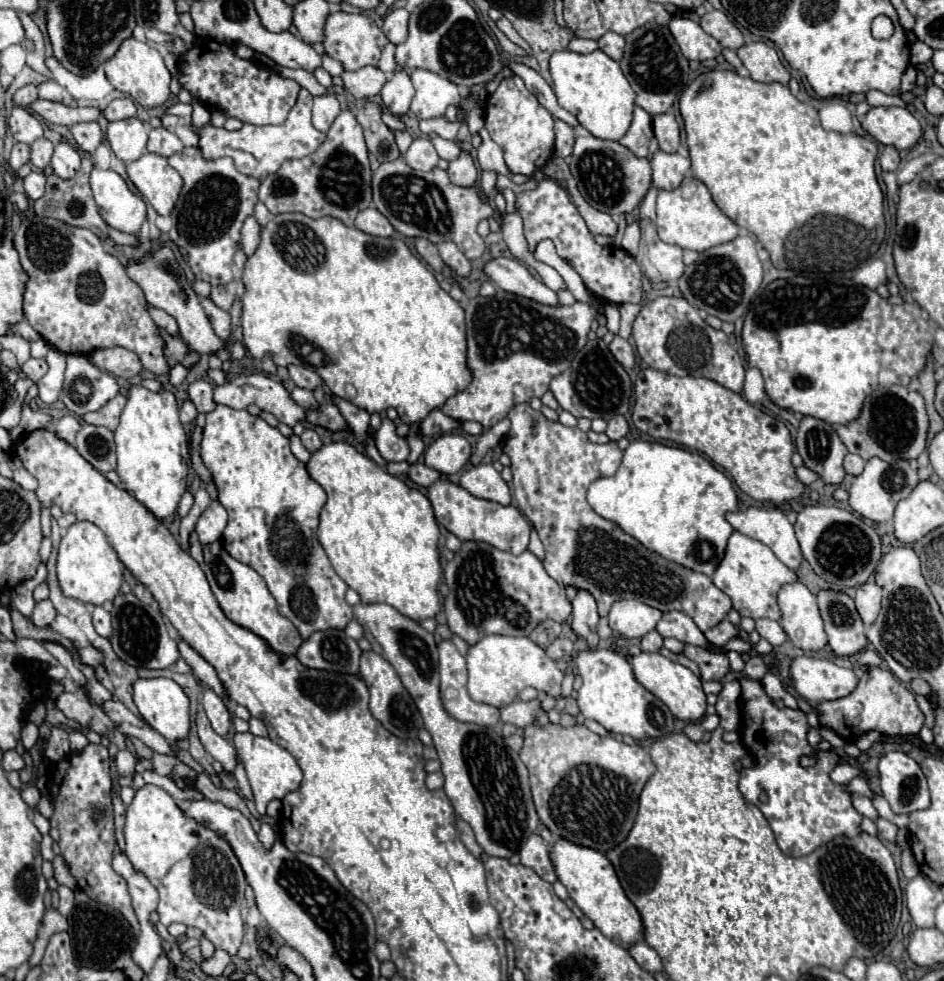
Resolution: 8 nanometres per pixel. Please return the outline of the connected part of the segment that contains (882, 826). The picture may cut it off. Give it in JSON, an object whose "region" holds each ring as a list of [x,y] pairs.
{"region":[[[878,817],[874,823],[876,823],[876,827],[878,827],[880,837],[884,837],[884,839],[888,839],[888,841],[892,841],[892,843],[894,843],[898,827],[896,827],[894,823],[890,823],[890,821],[886,821],[886,819],[882,819],[882,817]]]}

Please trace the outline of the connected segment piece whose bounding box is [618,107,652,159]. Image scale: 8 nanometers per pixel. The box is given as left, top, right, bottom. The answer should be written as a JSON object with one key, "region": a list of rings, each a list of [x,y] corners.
{"region":[[[634,107],[632,125],[618,143],[628,147],[636,157],[644,159],[644,157],[648,157],[650,139],[652,139],[652,117],[642,107]]]}

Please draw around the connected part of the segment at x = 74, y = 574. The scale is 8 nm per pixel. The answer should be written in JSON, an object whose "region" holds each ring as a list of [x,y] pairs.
{"region":[[[76,521],[68,527],[66,535],[62,537],[58,545],[58,581],[62,587],[62,593],[66,597],[92,603],[92,605],[104,605],[116,597],[122,585],[122,571],[124,565],[118,559],[114,547],[108,543],[106,535],[90,521]]]}

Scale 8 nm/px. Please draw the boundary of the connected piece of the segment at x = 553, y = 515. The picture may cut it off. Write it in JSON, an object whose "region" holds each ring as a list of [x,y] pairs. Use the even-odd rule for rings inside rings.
{"region":[[[520,403],[520,405],[512,407],[508,413],[508,419],[510,419],[512,427],[510,427],[508,437],[502,445],[502,451],[512,461],[510,467],[512,467],[512,475],[514,475],[514,481],[512,481],[514,497],[518,501],[520,511],[528,517],[528,521],[538,531],[540,541],[544,543],[544,549],[546,549],[546,559],[544,559],[546,573],[558,585],[562,585],[562,587],[574,585],[576,589],[590,591],[598,603],[600,617],[608,615],[608,609],[614,601],[638,599],[654,609],[660,609],[662,613],[676,609],[676,611],[690,615],[700,631],[708,631],[726,619],[728,611],[732,609],[732,601],[724,591],[714,587],[714,583],[708,575],[696,573],[684,565],[664,559],[658,553],[652,553],[640,541],[626,535],[618,525],[600,517],[588,505],[586,491],[588,491],[590,483],[598,477],[614,475],[622,461],[622,451],[614,441],[610,441],[606,445],[592,443],[586,437],[586,433],[580,431],[578,427],[564,427],[560,423],[550,423],[544,419],[544,415],[540,411],[530,409],[528,403]]]}

